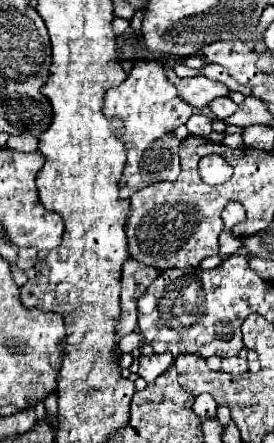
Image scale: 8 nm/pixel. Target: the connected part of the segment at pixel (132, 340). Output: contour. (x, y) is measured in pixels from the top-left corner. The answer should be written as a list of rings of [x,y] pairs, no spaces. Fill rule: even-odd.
[[[131,332],[119,340],[119,350],[121,352],[133,352],[135,348],[139,348],[139,344],[141,344],[139,332]]]

